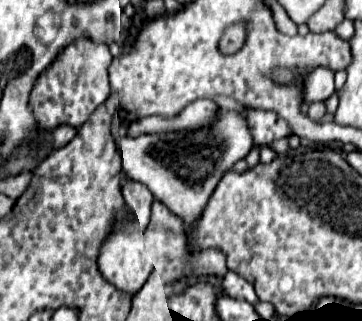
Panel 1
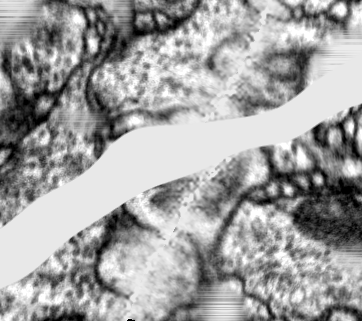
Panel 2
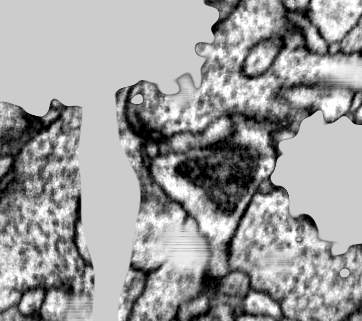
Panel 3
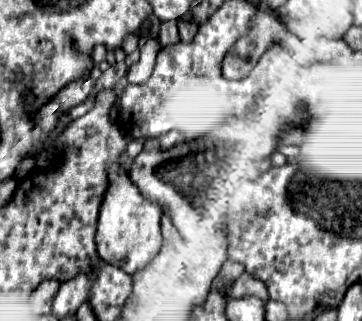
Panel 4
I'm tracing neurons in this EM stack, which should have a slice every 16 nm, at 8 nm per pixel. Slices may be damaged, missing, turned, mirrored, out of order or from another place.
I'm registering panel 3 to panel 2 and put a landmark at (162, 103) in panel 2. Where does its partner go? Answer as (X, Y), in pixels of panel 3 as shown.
(202, 120)

